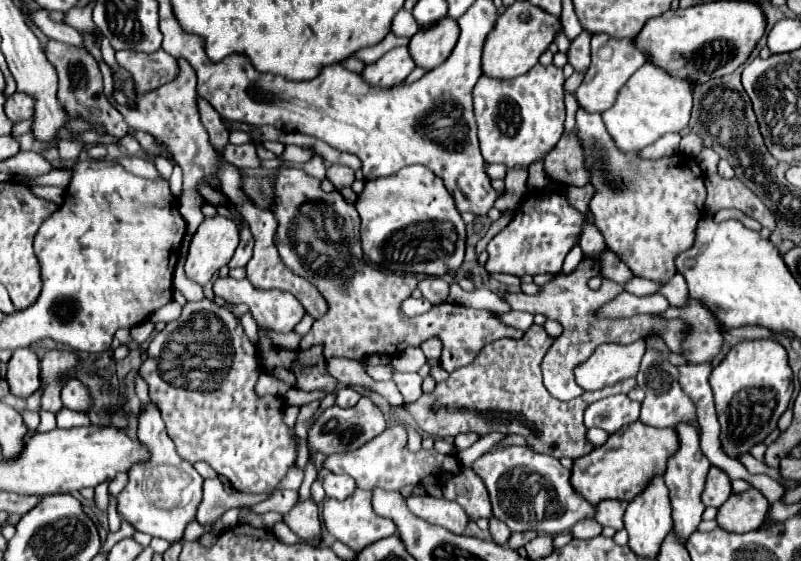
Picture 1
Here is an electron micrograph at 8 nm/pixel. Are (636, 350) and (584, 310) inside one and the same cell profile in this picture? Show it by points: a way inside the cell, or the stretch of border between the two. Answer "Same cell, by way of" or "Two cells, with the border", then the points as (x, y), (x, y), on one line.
Two cells, with the border (574, 371), (578, 365), (582, 365), (582, 363), (591, 358), (592, 353), (595, 353), (595, 350), (600, 345), (606, 343), (632, 344), (645, 338)

